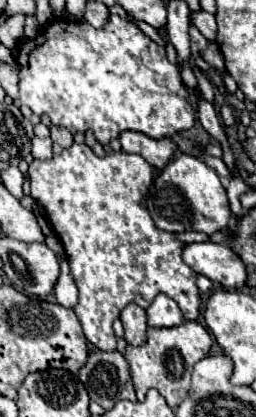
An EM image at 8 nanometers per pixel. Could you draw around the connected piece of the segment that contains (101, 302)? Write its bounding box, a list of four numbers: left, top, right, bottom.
[30,142,200,350]

